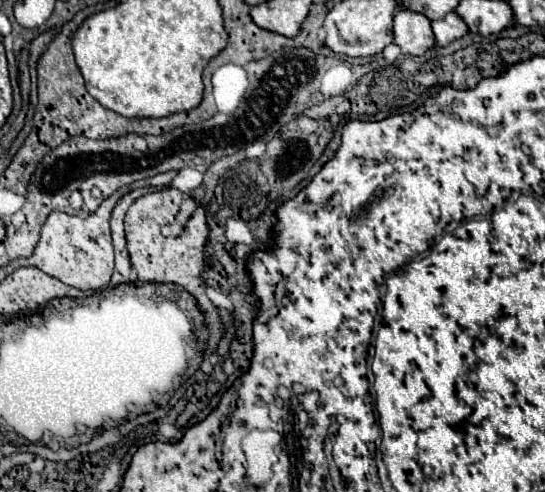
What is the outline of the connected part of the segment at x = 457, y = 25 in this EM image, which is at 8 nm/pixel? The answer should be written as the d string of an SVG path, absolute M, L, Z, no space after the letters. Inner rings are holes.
M449 13L443 19L431 21L433 33L435 33L435 41L439 47L447 47L451 41L467 35L467 25L463 25L463 21L459 21L459 17L455 17L455 13Z

